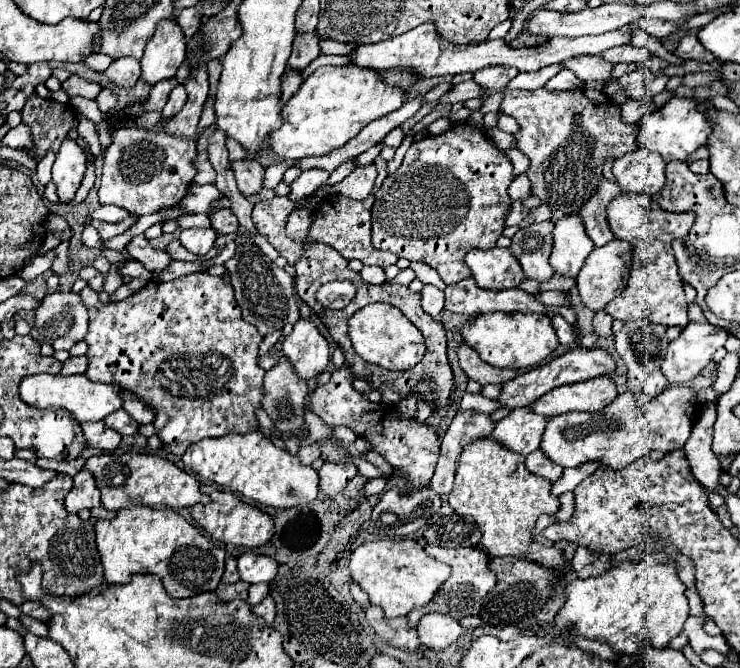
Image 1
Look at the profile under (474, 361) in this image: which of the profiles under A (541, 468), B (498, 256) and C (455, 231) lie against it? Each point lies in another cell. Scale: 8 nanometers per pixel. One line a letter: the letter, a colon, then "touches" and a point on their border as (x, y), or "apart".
A: apart
B: apart
C: apart

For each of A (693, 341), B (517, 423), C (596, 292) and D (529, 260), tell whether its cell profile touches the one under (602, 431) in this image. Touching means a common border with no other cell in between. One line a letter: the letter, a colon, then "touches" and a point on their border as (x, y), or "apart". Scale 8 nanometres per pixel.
A: touches (678, 384)
B: touches (543, 432)
C: apart
D: apart

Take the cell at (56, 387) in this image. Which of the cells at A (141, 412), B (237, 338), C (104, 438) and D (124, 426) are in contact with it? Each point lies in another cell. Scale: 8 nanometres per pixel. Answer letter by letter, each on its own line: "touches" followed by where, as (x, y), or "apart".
A: touches (122, 399)
B: touches (103, 382)
C: touches (92, 421)
D: touches (112, 413)

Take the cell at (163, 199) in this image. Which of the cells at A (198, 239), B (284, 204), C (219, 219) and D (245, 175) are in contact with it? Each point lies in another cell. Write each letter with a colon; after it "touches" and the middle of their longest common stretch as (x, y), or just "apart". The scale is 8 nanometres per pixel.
A: apart
B: apart
C: apart
D: apart

